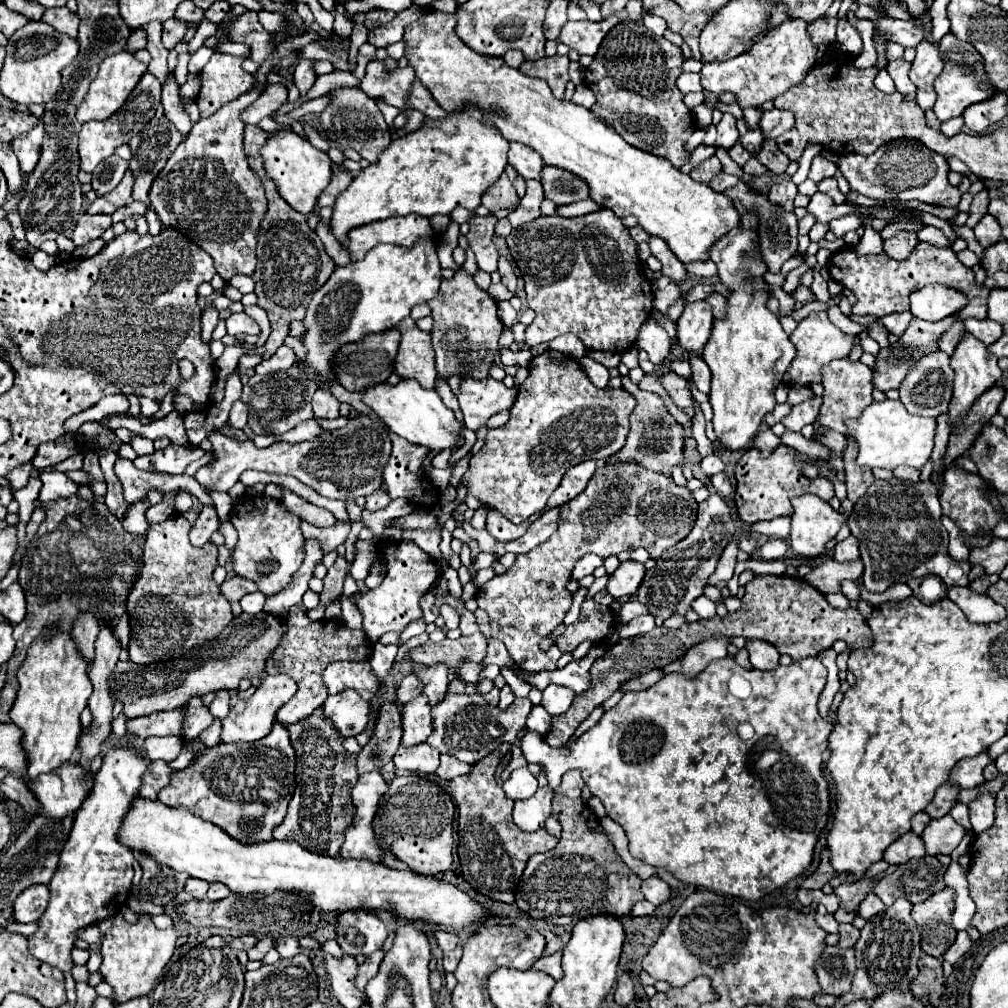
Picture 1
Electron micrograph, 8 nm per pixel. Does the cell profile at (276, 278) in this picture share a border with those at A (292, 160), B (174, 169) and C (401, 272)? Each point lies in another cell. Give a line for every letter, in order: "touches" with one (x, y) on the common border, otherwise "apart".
A: touches (273, 182)
B: touches (264, 193)
C: touches (316, 291)

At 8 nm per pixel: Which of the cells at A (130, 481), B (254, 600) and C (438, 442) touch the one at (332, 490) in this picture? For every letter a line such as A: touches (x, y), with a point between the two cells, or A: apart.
A: touches (200, 484)
B: apart
C: touches (385, 425)

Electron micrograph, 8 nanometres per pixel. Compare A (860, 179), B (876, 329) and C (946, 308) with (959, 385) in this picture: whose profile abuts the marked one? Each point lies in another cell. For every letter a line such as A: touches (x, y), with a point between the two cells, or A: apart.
A: apart
B: apart
C: apart

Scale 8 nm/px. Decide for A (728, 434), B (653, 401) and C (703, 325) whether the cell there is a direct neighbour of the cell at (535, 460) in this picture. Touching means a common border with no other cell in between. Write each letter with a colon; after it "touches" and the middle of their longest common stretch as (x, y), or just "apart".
A: apart
B: touches (629, 421)
C: apart

